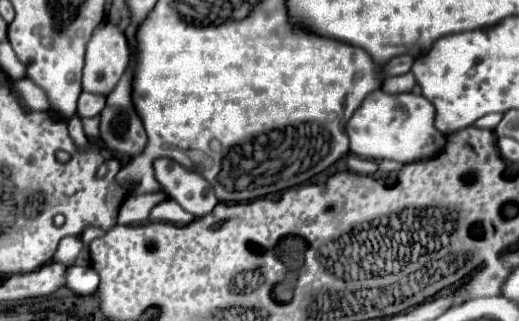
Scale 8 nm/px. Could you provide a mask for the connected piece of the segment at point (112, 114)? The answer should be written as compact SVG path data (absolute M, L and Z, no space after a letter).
M132 66L124 72L114 92L108 94L100 120L100 138L106 148L124 158L132 158L144 150L148 136L132 104Z

